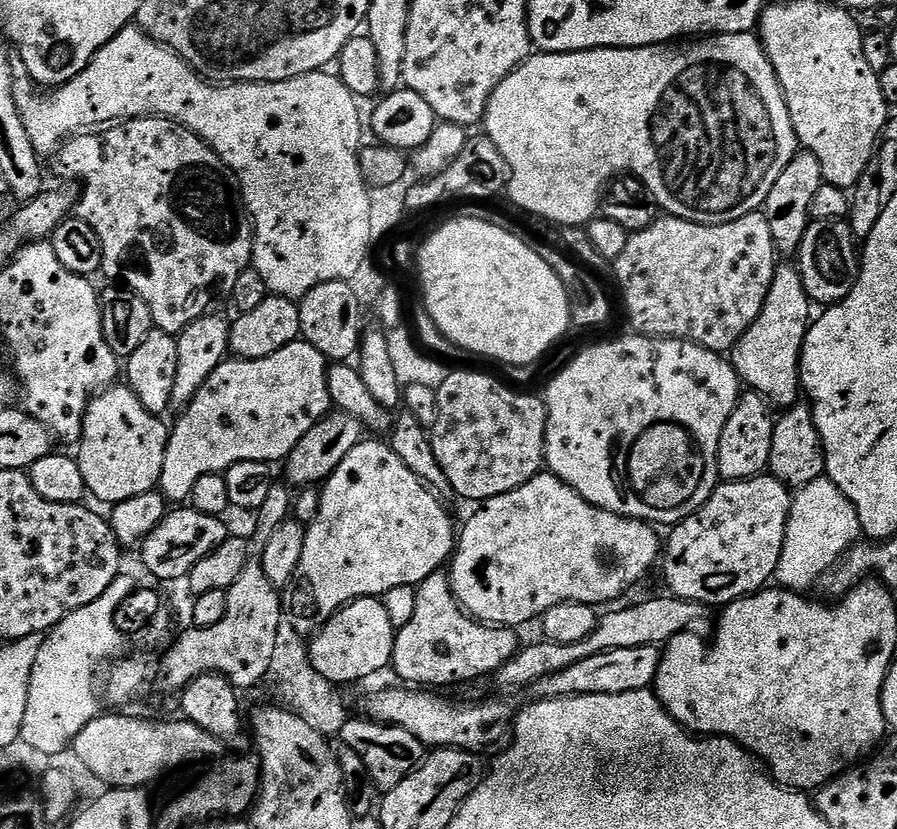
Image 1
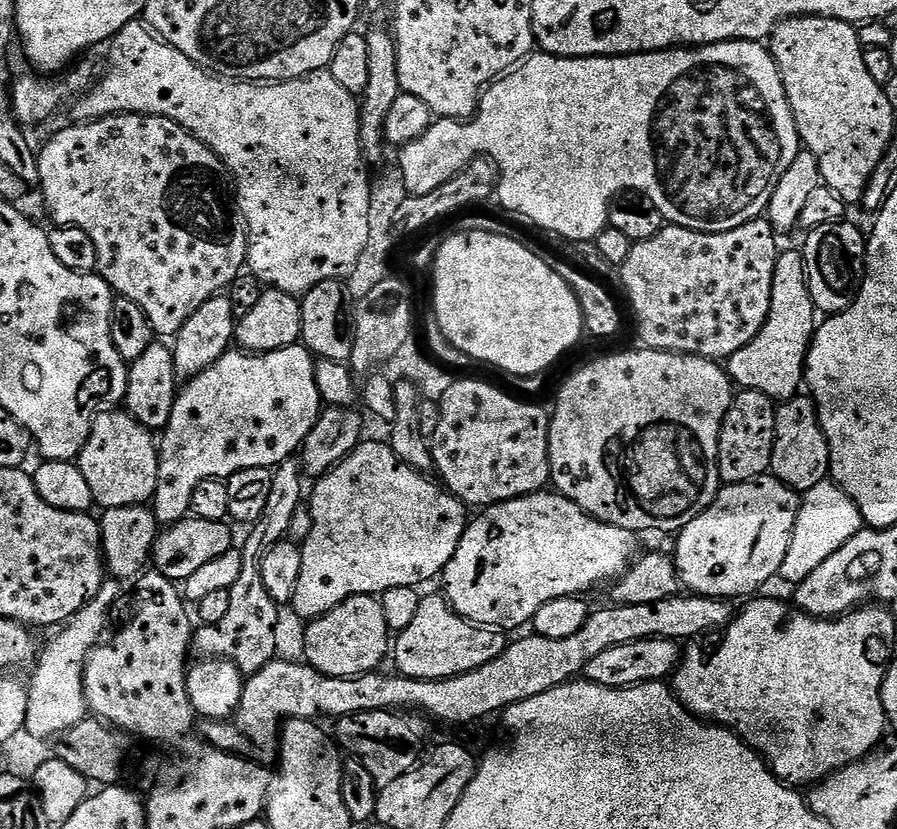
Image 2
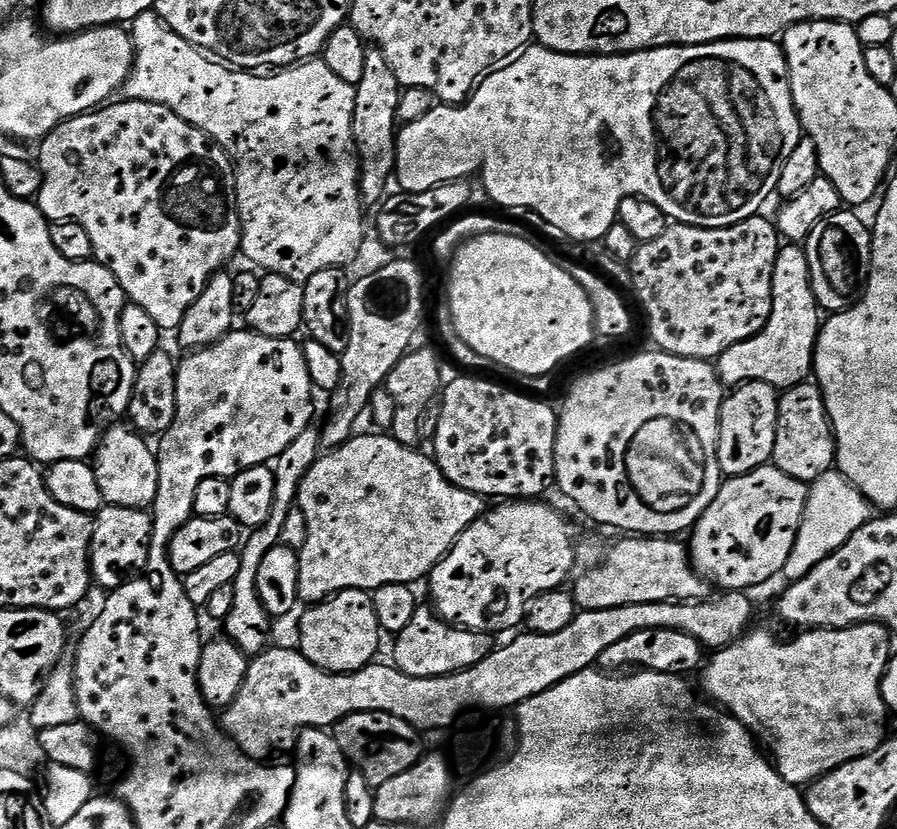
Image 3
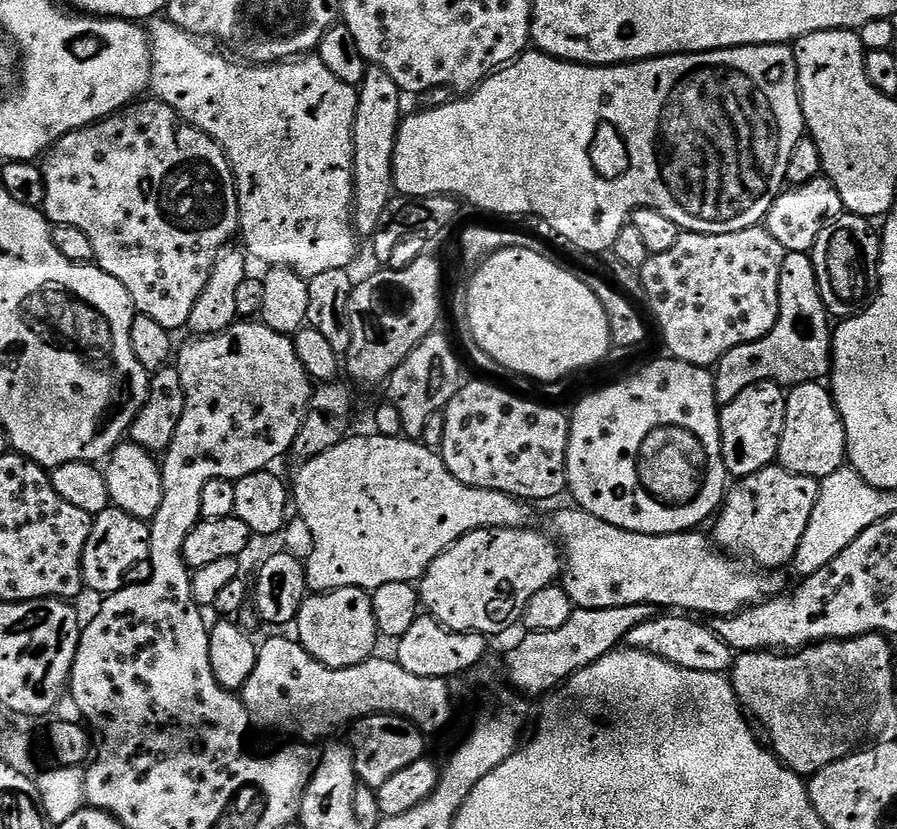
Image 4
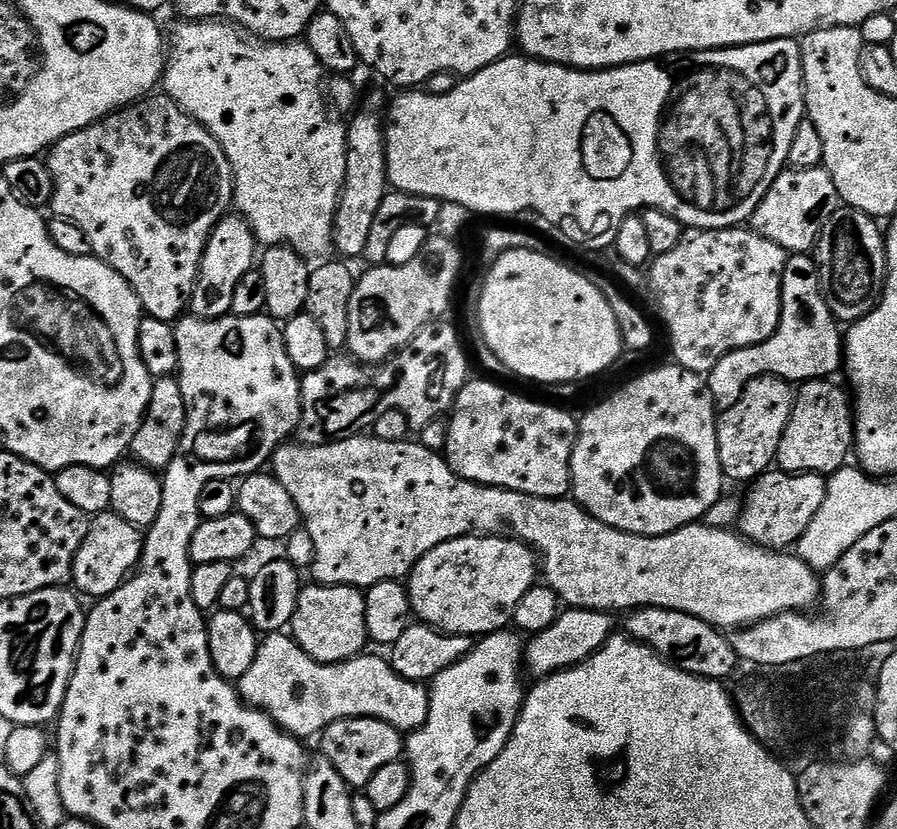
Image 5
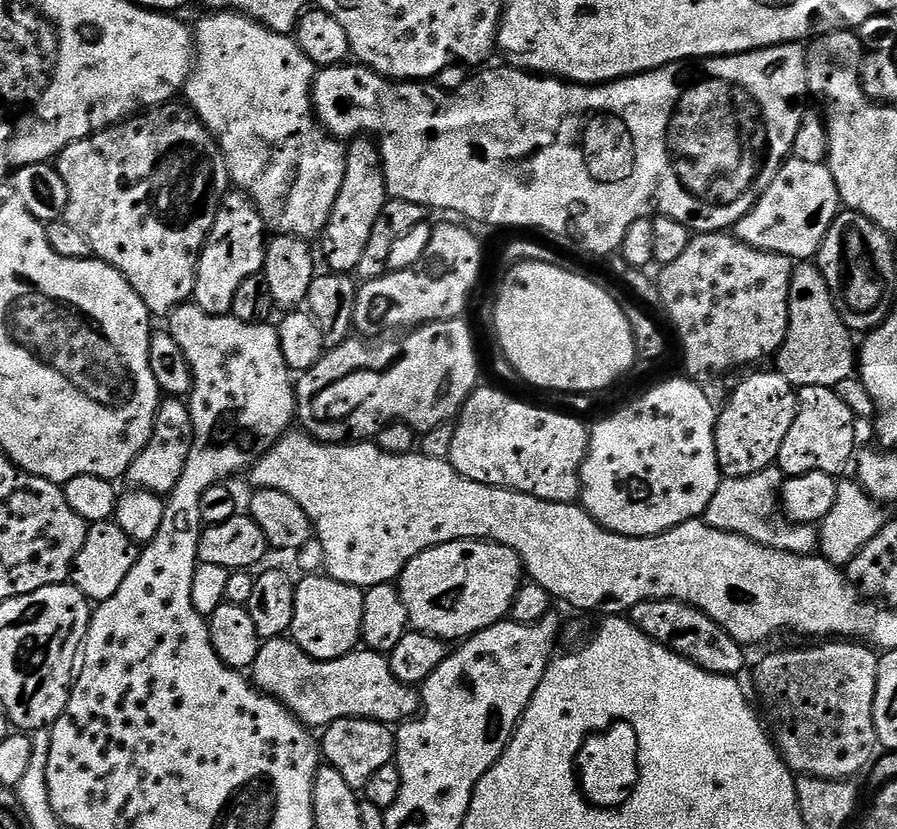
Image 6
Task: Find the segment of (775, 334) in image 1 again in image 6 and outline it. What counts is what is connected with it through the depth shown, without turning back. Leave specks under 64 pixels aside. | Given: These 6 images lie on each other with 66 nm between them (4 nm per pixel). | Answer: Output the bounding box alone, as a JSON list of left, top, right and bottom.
[774,262,858,389]

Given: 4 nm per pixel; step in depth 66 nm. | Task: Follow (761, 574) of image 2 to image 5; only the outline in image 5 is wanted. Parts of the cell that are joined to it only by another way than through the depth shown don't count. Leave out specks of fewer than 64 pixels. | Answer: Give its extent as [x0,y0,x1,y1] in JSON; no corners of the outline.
[738,470,826,550]

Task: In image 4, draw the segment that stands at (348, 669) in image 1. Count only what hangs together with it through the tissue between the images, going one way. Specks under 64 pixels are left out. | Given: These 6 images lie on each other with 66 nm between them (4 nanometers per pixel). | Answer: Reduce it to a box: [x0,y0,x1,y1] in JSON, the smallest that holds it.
[294,588,378,668]

